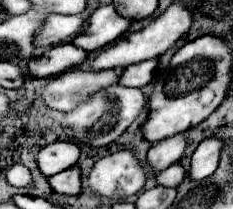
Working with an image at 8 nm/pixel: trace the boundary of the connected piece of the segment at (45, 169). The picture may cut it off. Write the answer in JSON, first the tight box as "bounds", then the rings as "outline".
{"bounds":[37,140,81,178],"outline":[[[69,140],[53,142],[41,148],[41,152],[37,154],[37,164],[39,164],[39,170],[49,178],[57,172],[63,172],[69,166],[75,166],[79,156],[81,156],[79,144]]]}

